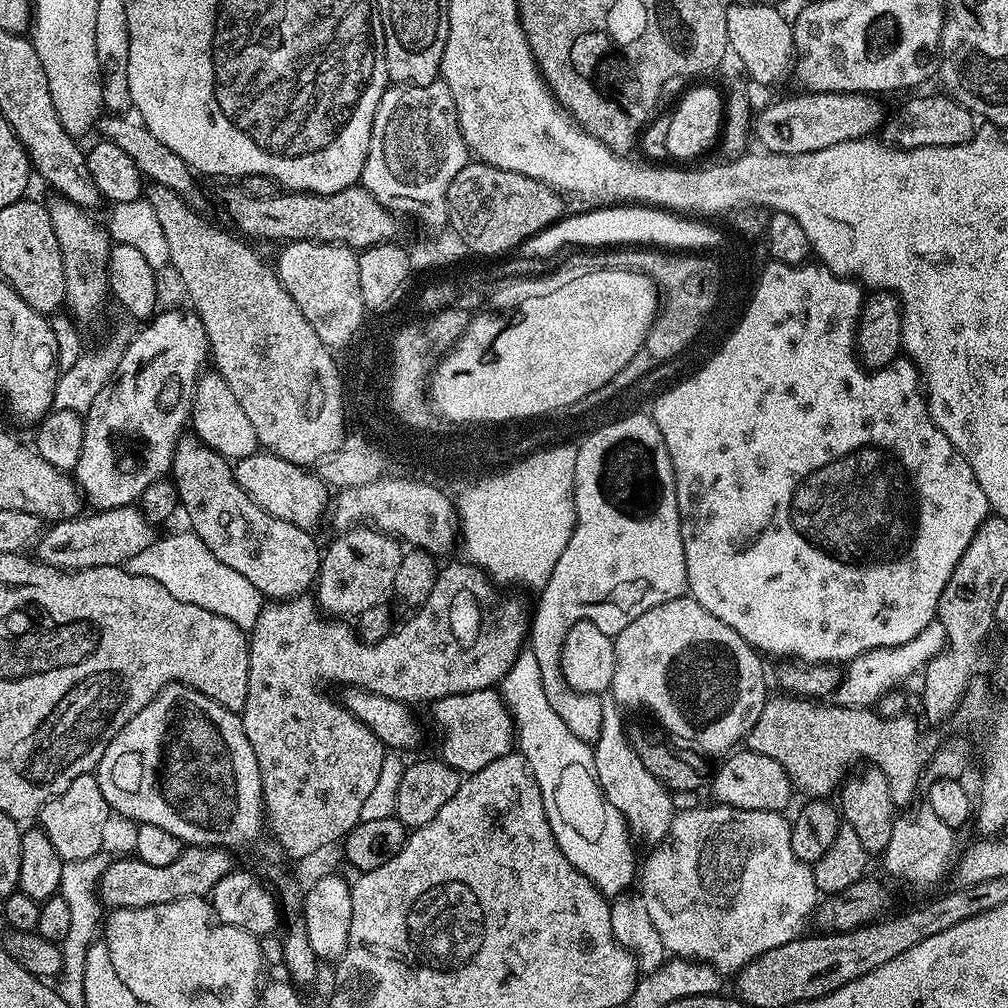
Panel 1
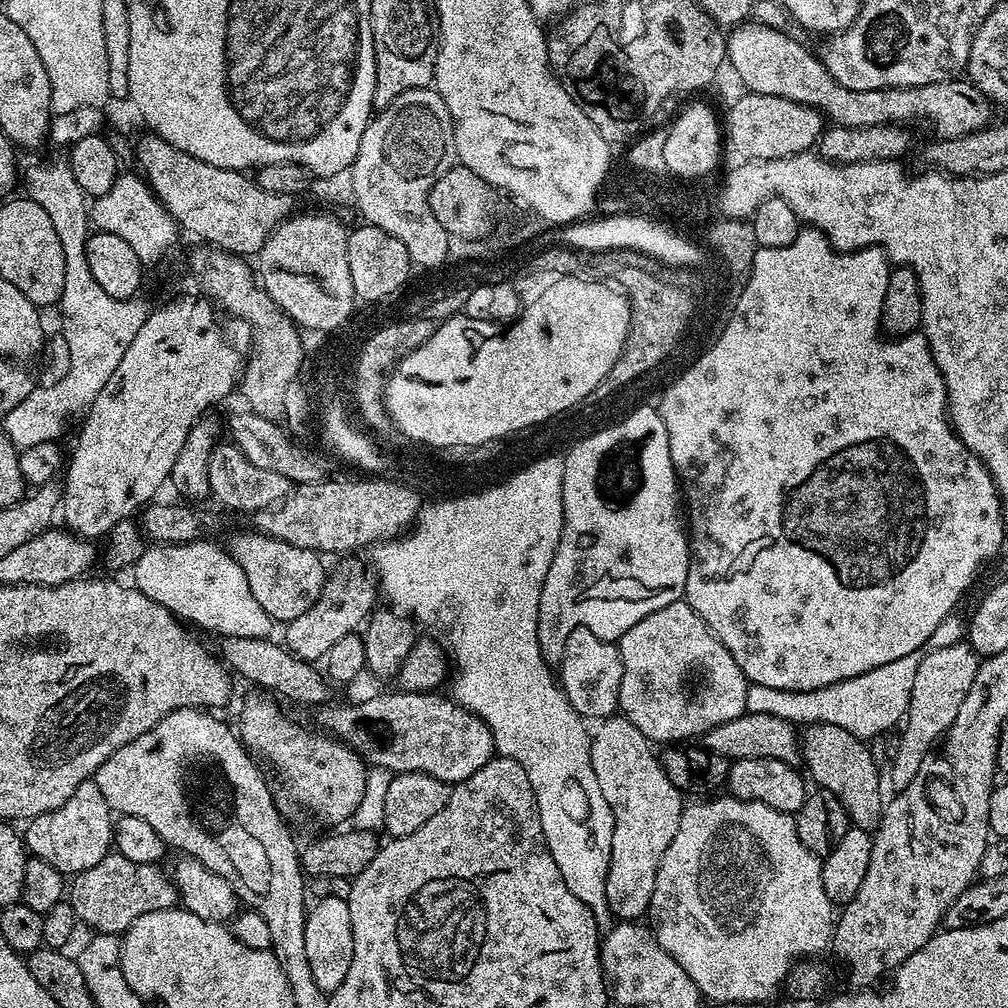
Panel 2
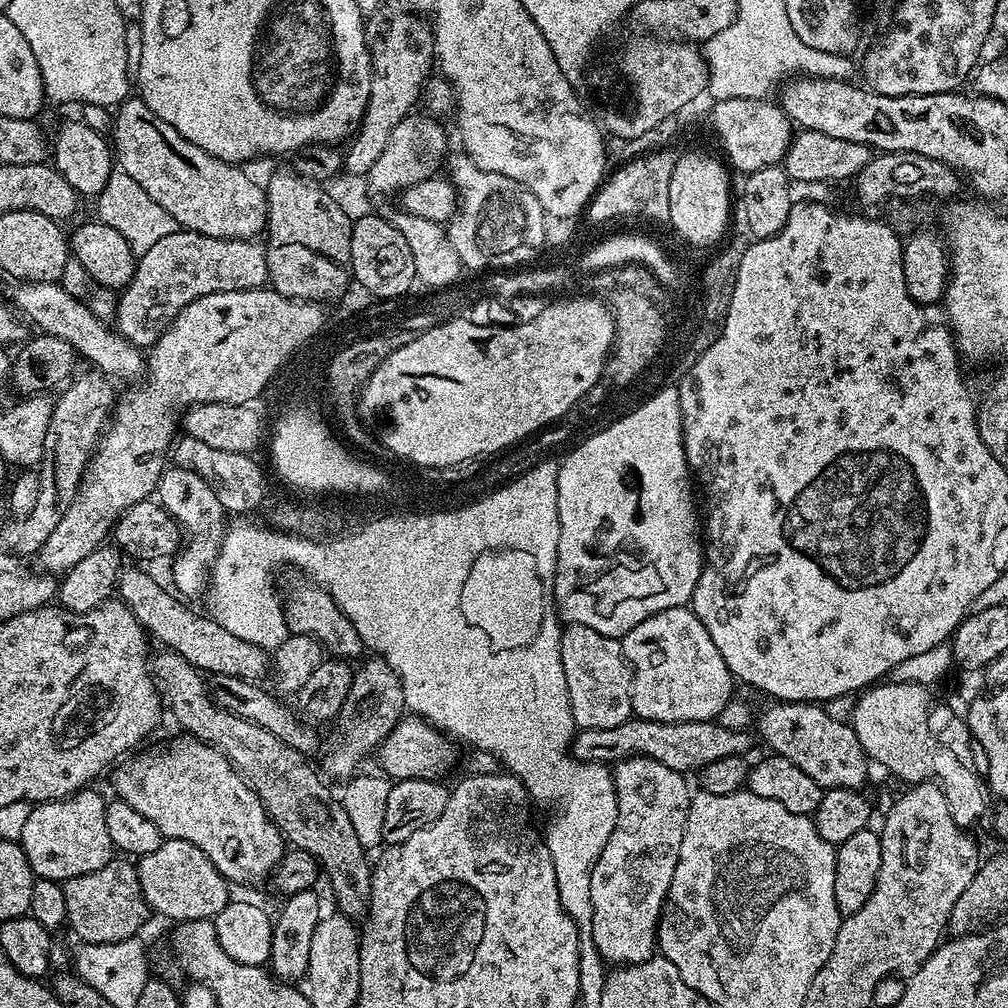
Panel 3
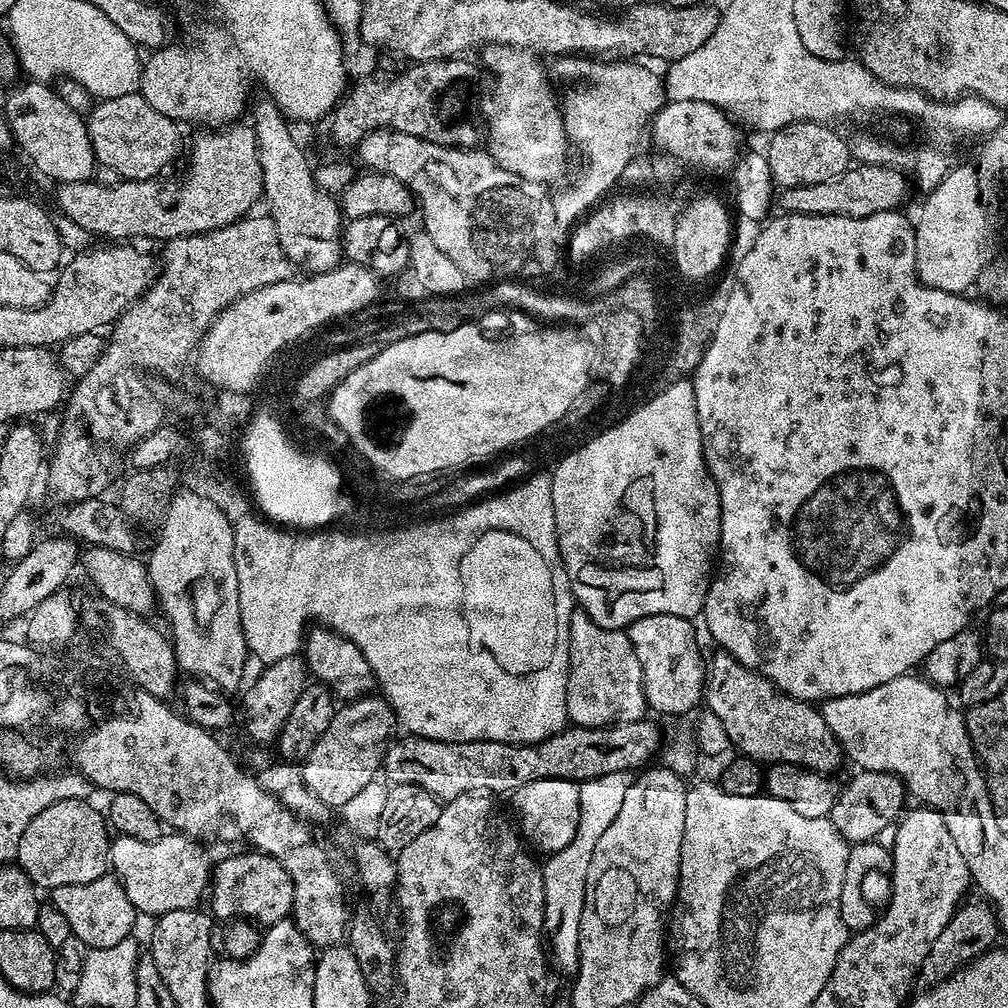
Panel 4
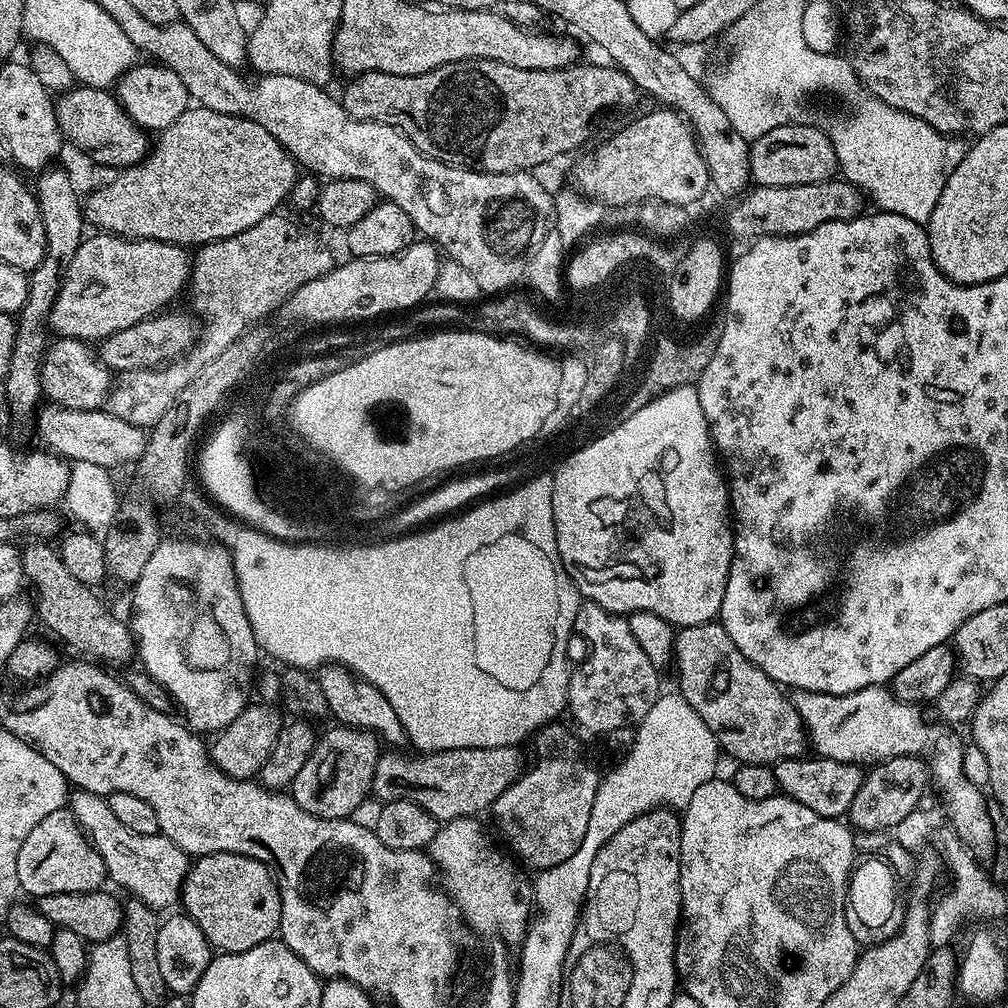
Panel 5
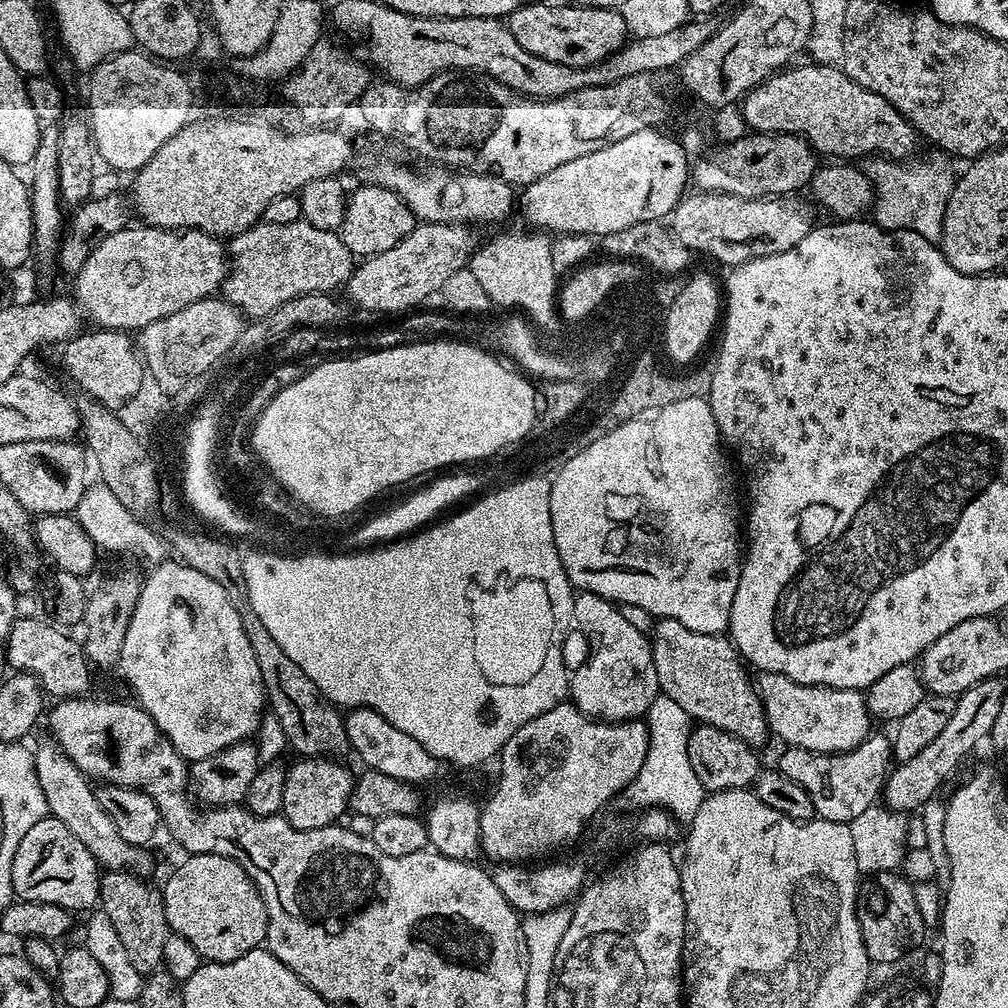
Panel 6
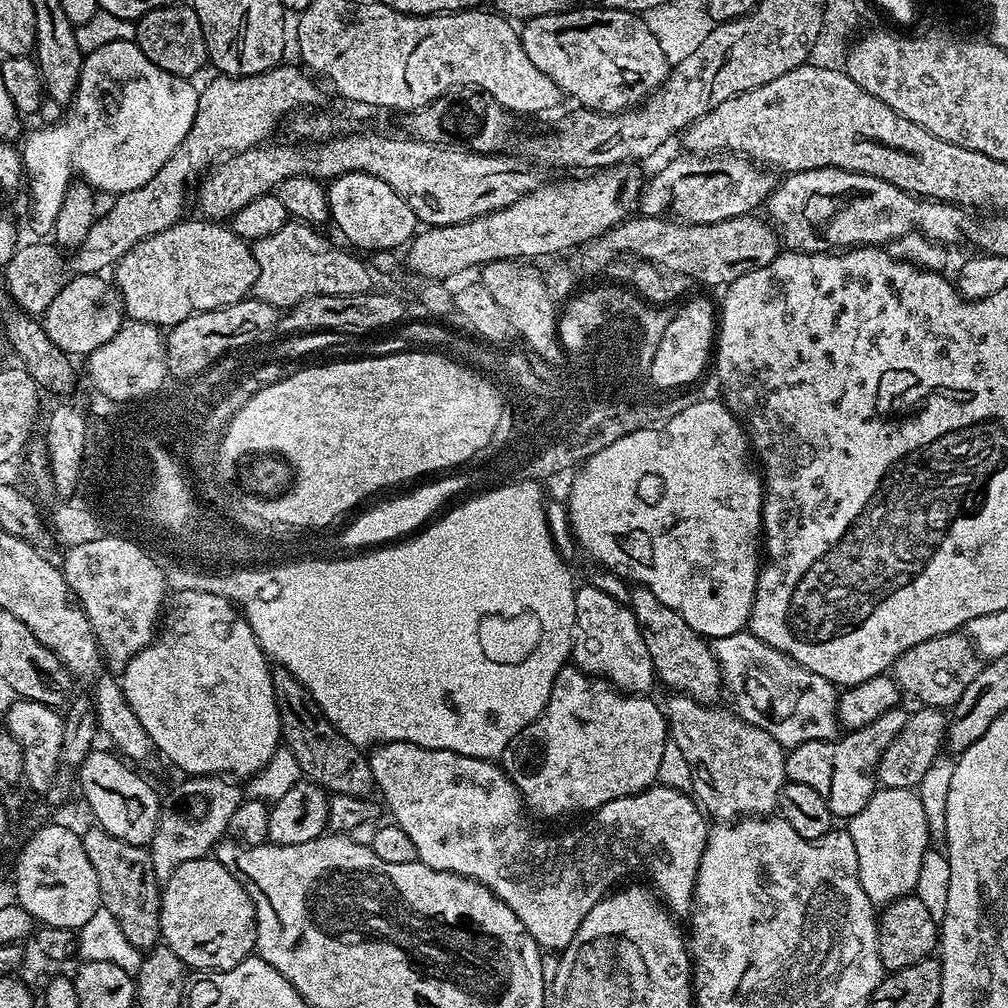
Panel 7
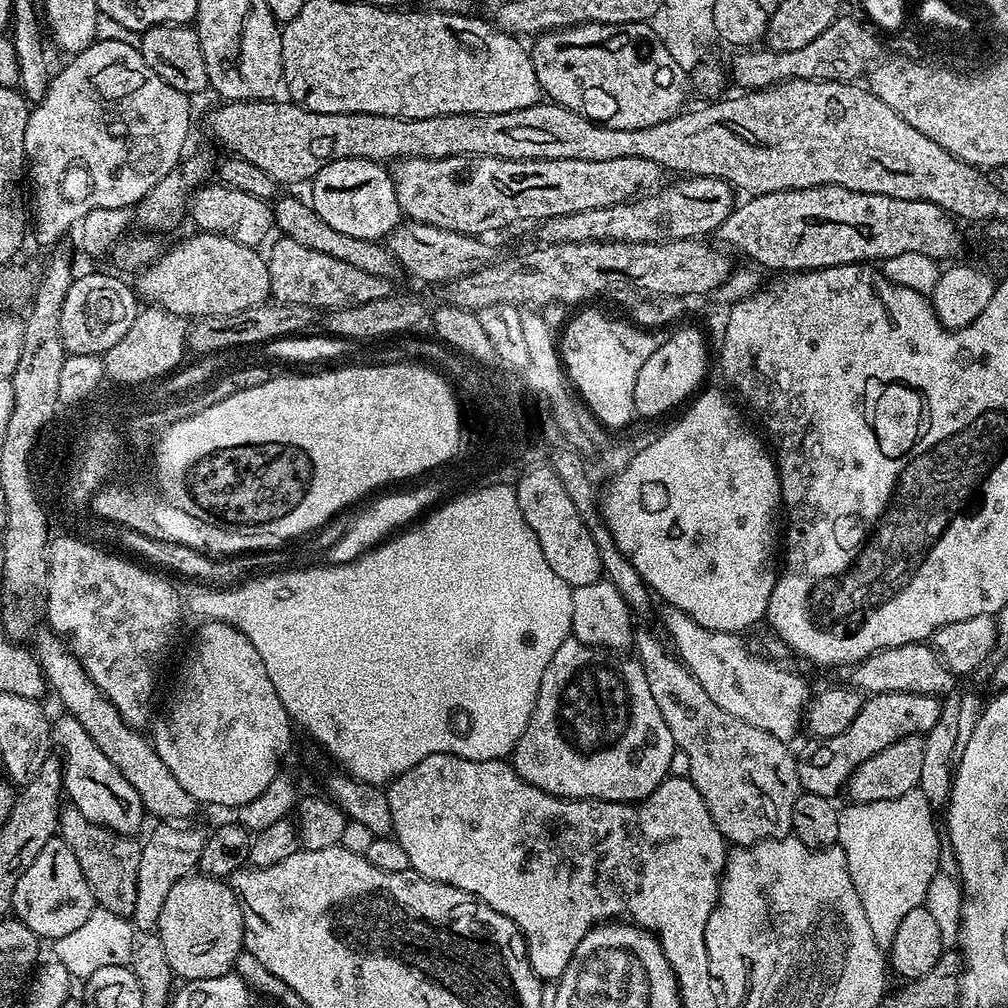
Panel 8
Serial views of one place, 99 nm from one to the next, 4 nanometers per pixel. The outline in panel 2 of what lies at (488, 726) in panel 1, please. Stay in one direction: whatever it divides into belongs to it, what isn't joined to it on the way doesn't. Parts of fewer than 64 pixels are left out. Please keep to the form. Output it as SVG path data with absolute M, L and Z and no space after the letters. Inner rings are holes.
M395 690L389 696L376 696L373 700L364 700L361 704L335 704L329 702L317 707L316 720L321 724L327 735L343 742L349 748L365 757L369 765L385 768L387 772L421 772L430 774L430 778L438 778L450 786L462 783L470 774L482 770L486 762L493 759L496 747L492 731L482 722L480 716L474 715L470 710L449 698L447 695L439 696L439 691L431 692L405 692Z

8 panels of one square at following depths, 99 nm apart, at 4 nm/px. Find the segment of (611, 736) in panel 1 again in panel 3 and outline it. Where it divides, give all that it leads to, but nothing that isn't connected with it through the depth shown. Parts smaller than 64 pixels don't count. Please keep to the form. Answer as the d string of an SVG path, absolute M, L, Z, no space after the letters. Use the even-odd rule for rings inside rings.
M627 756L616 761L611 774L616 791L616 825L610 834L610 842L602 846L602 854L598 854L598 862L594 862L594 870L590 874L590 944L601 961L623 966L641 964L657 951L656 927L660 924L660 909L664 907L674 878L678 846L682 846L693 793L688 792L688 784L684 781L687 779L681 773L670 770L670 766L662 766L662 762L654 762L654 758Z

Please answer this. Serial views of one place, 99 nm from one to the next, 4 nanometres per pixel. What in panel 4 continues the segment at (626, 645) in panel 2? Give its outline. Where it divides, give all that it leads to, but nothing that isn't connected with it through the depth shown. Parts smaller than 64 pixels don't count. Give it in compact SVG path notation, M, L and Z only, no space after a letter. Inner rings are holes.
M654 614L638 618L626 631L642 662L644 702L649 709L664 716L680 716L691 708L701 707L704 699L706 660L700 657L700 644L696 641L693 621L674 614Z

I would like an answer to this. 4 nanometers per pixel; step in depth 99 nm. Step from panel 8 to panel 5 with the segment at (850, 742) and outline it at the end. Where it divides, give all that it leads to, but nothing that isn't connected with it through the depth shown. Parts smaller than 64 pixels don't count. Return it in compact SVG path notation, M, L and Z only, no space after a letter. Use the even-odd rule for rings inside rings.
M813 755L812 760L808 759L795 756L771 765L777 789L794 802L802 802L802 806L814 810L814 814L833 818L847 817L850 806L854 802L854 794L858 794L858 788L864 781L865 769L859 764L826 760L817 755Z

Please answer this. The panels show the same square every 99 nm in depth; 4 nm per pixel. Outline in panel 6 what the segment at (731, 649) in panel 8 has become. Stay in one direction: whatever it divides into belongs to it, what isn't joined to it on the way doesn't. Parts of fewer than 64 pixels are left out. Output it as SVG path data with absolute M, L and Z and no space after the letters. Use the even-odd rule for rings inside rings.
M760 672L758 691L768 727L775 739L777 736L778 739L785 740L785 745L805 748L811 752L849 752L851 748L857 748L873 731L874 720L868 714L865 693L855 688L824 688L820 684L799 684L782 674Z

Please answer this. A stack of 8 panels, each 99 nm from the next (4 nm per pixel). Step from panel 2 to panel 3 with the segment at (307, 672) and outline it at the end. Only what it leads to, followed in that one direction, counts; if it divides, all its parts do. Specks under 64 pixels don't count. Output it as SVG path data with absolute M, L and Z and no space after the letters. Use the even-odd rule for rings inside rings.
M134 566L138 568L128 568L125 567L123 571L121 571L120 574L120 583L118 585L118 599L122 601L123 604L127 606L127 608L132 611L134 614L134 618L138 618L138 622L141 626L144 627L145 633L148 633L151 637L152 635L158 639L161 640L163 647L167 649L169 652L177 652L178 655L180 655L182 658L186 658L186 662L190 662L193 666L195 666L196 669L198 669L201 673L204 674L211 674L212 676L217 676L218 674L226 674L227 676L233 676L234 678L242 678L243 680L250 680L253 682L259 681L261 678L260 675L263 674L264 671L269 671L270 668L270 660L268 657L268 660L266 657L265 649L259 648L258 646L254 646L250 642L242 642L242 638L234 638L234 634L230 634L230 630L226 630L226 626L218 626L218 622L214 619L212 619L211 615L203 614L204 616L199 616L198 613L195 612L192 608L187 608L185 601L181 599L179 595L173 594L171 591L170 593L167 592L166 589L163 588L162 585L159 584L158 581L155 580L154 577L151 576L148 572L143 572L143 567L140 566Z

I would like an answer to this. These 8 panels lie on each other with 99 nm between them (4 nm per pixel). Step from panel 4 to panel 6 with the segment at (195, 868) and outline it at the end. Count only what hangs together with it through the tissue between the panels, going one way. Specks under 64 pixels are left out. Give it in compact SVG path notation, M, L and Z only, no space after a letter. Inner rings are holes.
M55 742L47 743L35 746L34 753L38 781L42 786L42 793L45 794L46 806L51 816L62 822L62 826L66 826L66 830L70 830L70 834L74 834L74 838L78 838L78 842L82 842L82 846L90 850L101 869L133 872L136 876L147 877L148 871L152 868L149 849L126 842L126 838L118 834L118 826L114 826L110 814L102 810L102 802L98 802L93 785L88 785L91 784L89 777L80 772L78 766L74 766L74 762L70 762L70 758Z

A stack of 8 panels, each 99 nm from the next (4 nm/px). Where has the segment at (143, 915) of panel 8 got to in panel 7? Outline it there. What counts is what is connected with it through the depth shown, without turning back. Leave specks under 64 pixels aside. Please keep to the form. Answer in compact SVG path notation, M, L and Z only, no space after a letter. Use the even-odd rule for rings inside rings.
M188 776L169 796L165 795L160 802L158 830L154 830L150 845L157 881L168 880L182 862L205 859L225 839L230 817L238 810L241 799L241 785L229 782L224 776Z

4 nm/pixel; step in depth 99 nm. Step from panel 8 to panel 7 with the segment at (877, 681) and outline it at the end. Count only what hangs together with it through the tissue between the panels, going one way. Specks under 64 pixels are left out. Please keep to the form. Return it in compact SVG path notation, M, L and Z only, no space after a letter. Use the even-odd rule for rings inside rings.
M947 632L944 636L918 642L918 646L910 646L910 650L906 650L892 663L890 675L900 687L901 693L908 695L909 692L914 699L920 700L916 702L921 705L948 710L958 702L962 690L974 682L981 667L982 661L967 635Z

